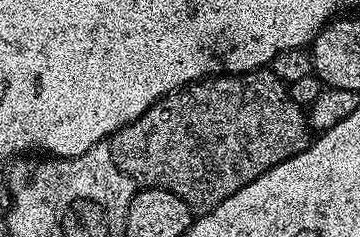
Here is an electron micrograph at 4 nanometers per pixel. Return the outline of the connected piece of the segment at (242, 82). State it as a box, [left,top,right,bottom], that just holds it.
[108,68,312,214]

